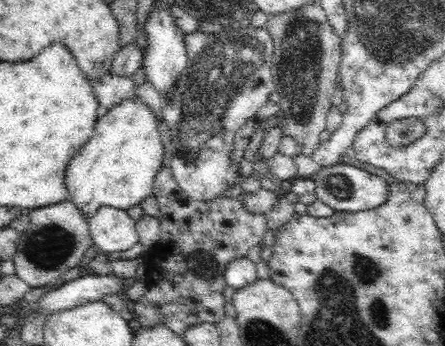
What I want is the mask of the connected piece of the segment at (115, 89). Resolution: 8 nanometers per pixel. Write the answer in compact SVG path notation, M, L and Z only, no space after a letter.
M109 73L91 82L100 117L104 117L114 105L127 98L136 97L137 87L130 77L118 77Z

